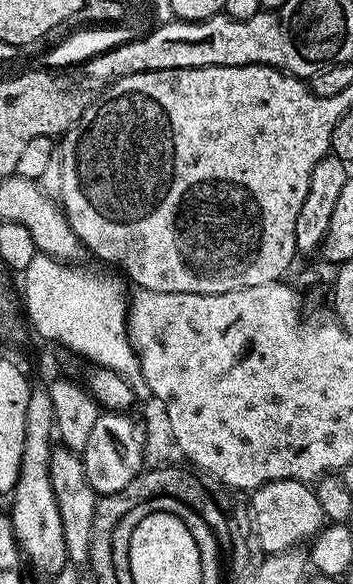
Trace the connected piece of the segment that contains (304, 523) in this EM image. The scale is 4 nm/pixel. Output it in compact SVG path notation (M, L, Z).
M271 481L251 490L252 531L265 554L284 553L316 536L326 518L315 492L303 481Z

